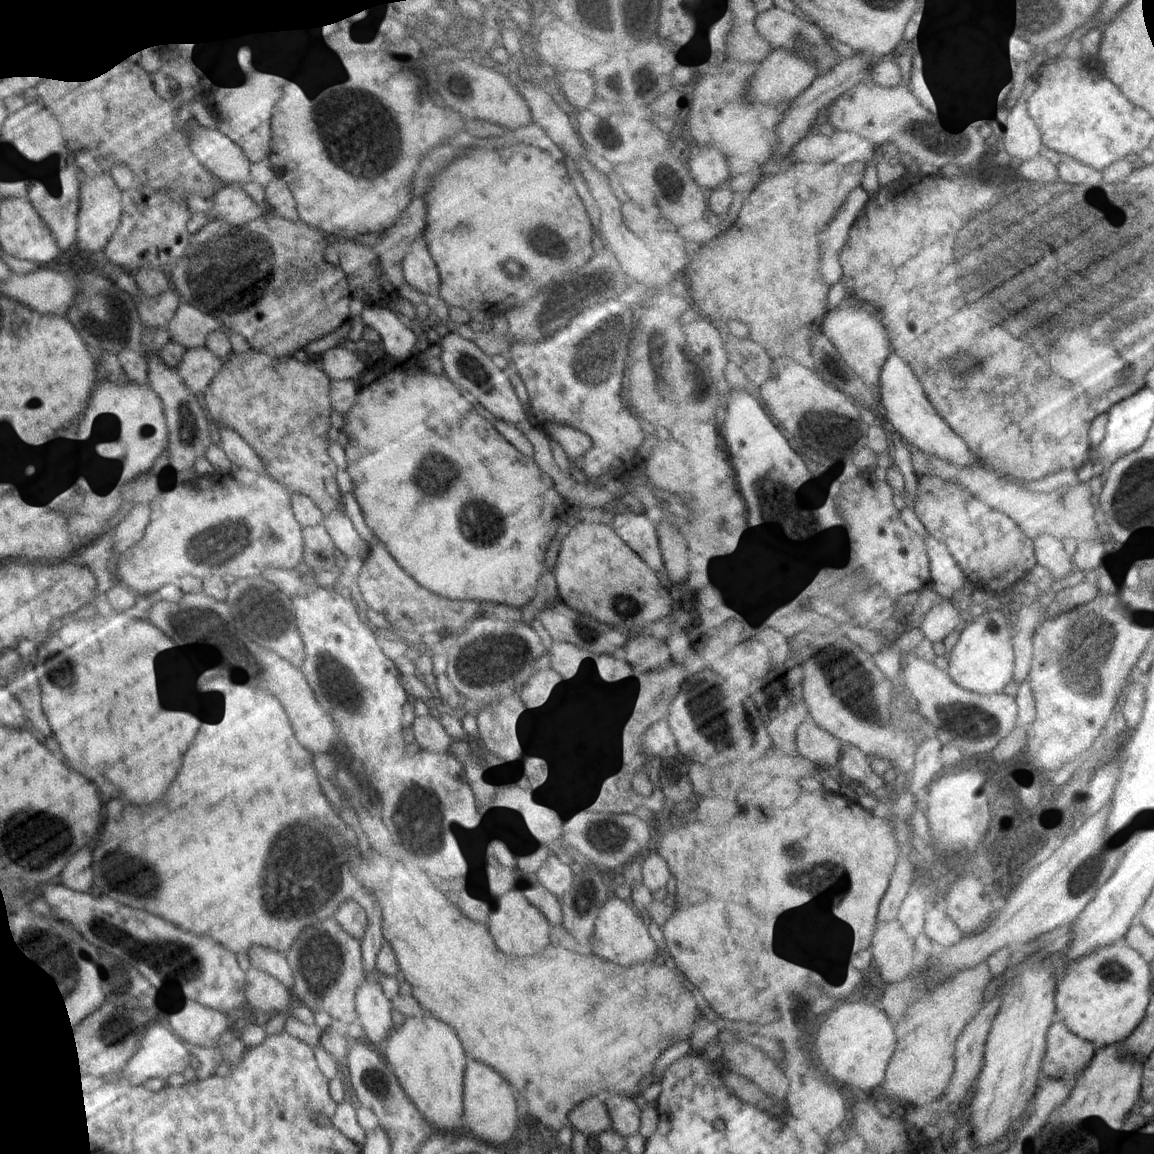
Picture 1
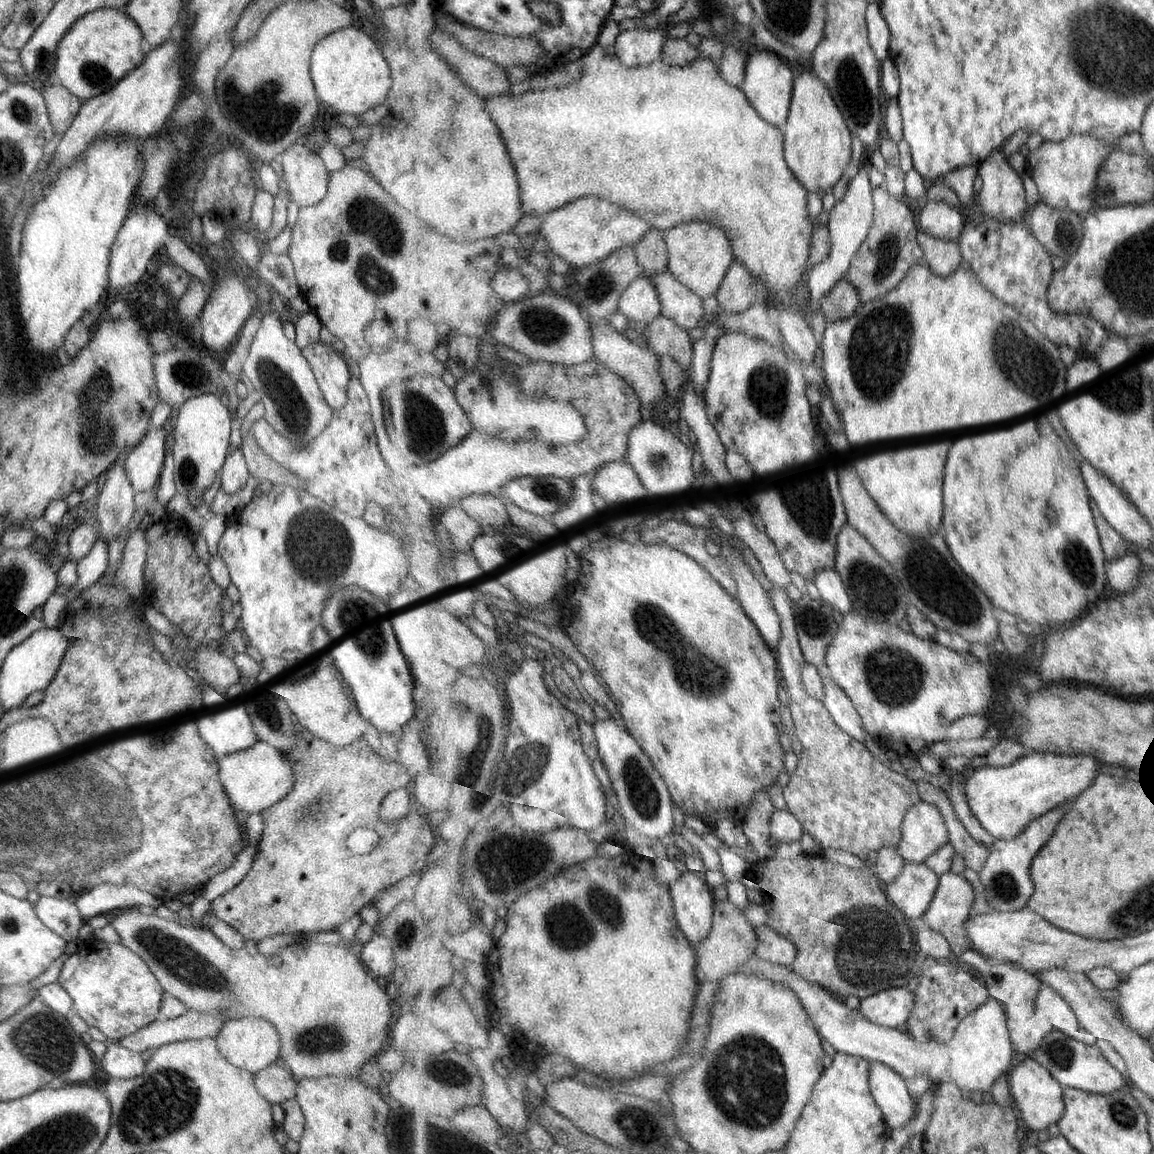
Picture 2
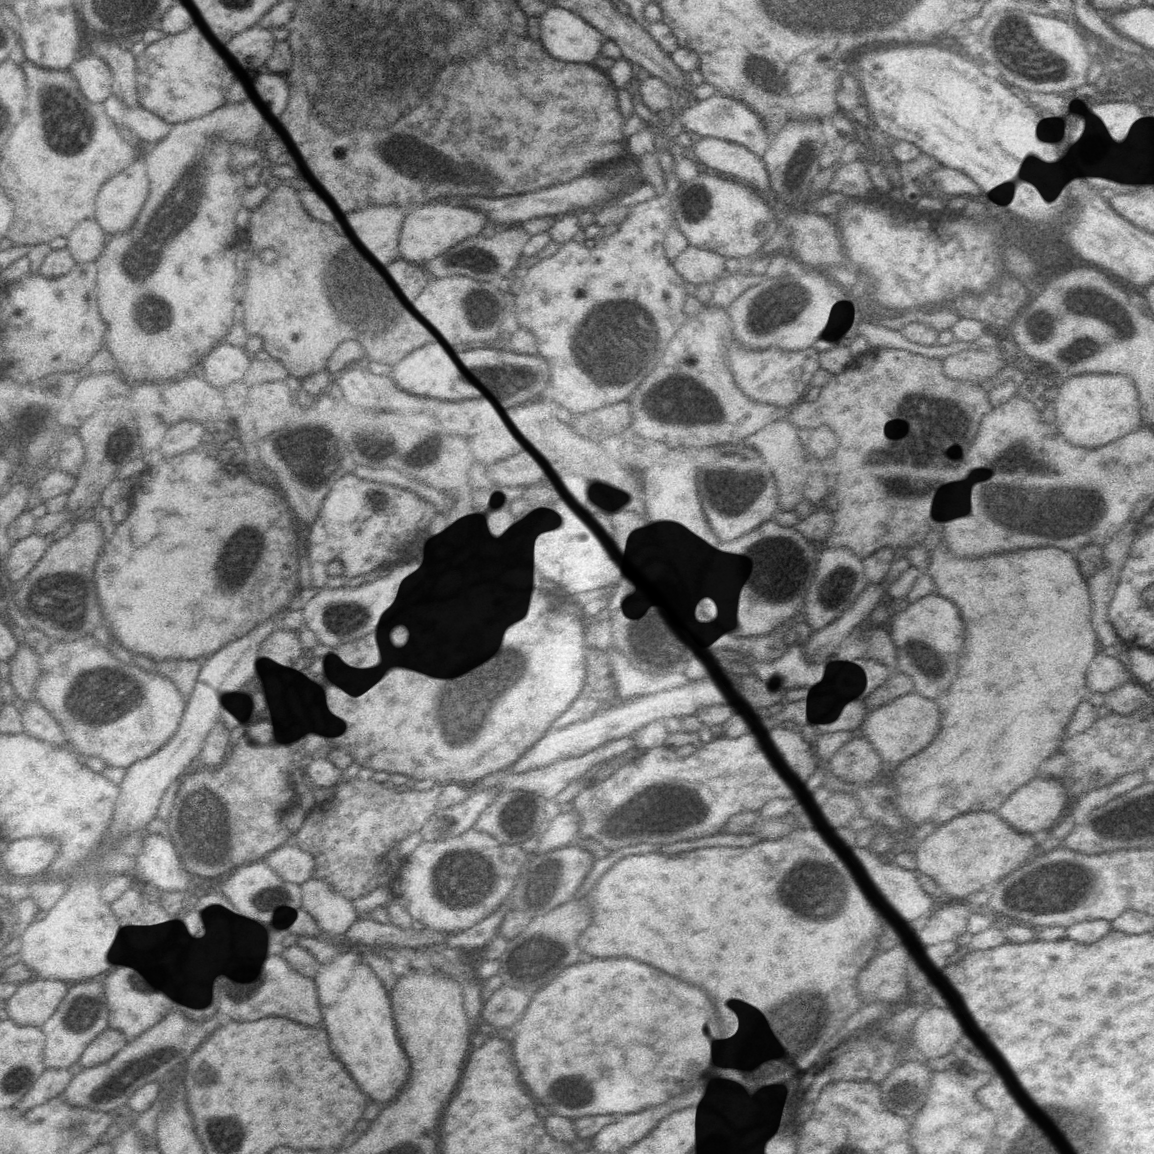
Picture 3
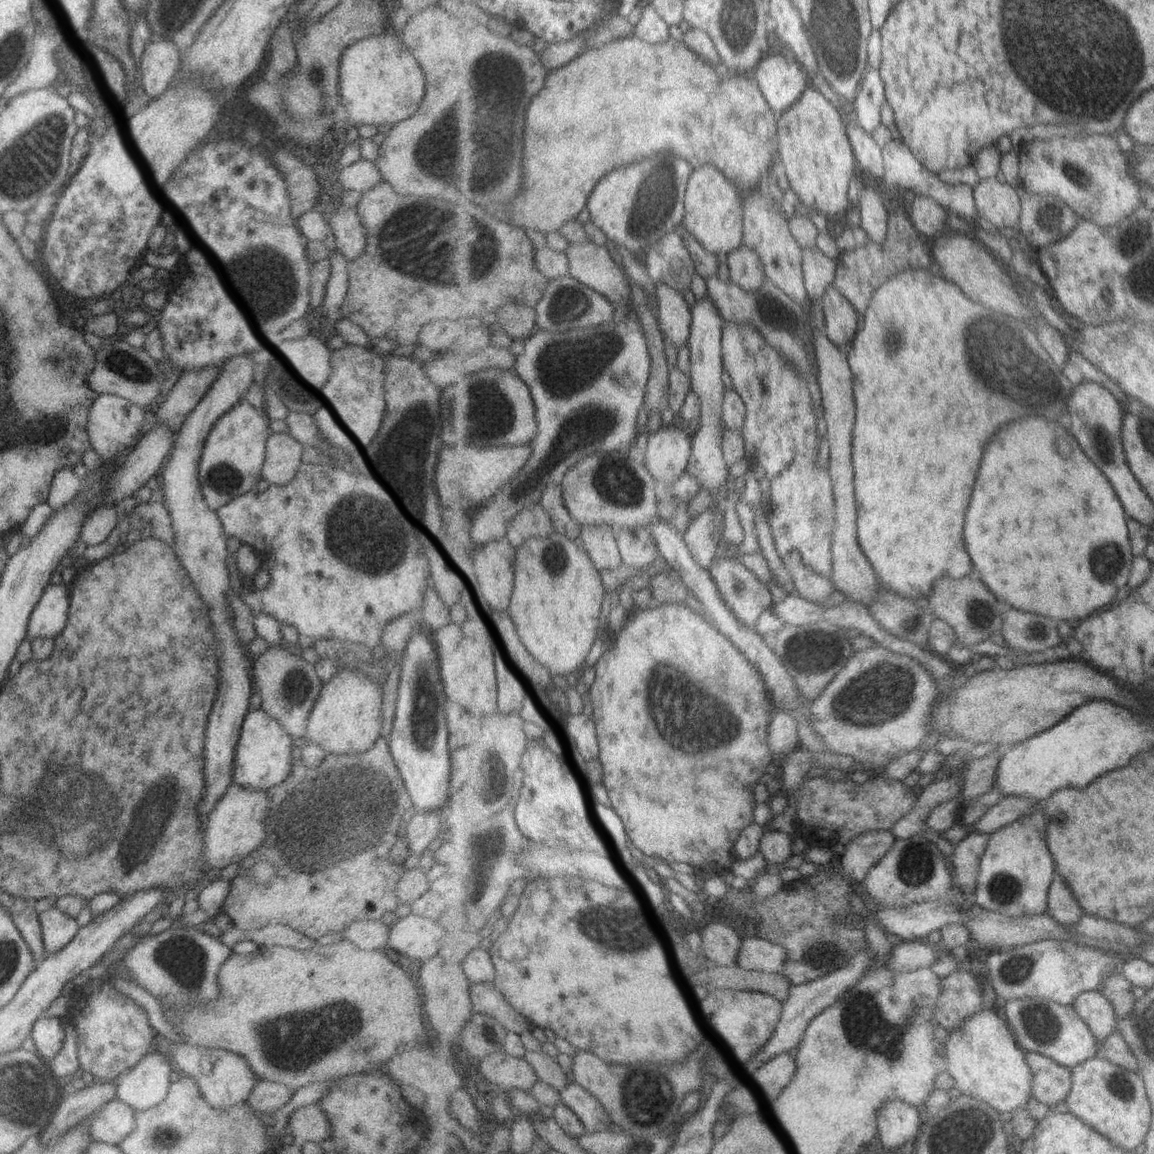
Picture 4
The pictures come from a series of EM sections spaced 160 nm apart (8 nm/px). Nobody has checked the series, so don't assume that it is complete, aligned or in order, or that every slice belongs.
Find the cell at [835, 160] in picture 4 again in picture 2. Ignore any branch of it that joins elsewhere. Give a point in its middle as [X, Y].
[819, 145]

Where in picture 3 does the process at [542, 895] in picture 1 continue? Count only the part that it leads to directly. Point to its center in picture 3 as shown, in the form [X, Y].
[848, 716]

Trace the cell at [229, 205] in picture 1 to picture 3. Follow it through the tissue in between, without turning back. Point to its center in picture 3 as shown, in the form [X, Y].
[156, 865]

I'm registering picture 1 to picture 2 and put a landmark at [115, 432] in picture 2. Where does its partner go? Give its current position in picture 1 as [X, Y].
[1078, 637]

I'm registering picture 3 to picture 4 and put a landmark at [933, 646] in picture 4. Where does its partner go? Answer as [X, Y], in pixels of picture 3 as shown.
[505, 921]

